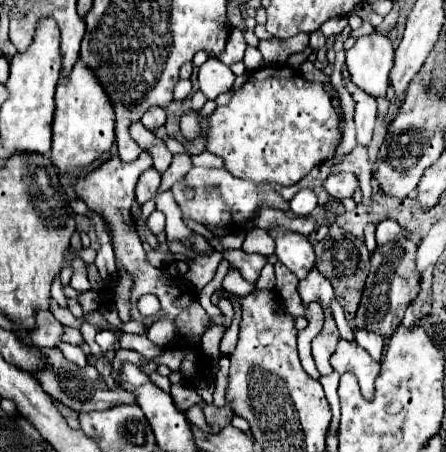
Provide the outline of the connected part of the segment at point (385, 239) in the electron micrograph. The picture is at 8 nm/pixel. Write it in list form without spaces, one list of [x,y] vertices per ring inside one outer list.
[[[383,221],[381,225],[377,225],[375,231],[375,239],[377,245],[385,245],[385,243],[395,243],[399,237],[403,235],[403,229],[395,223],[395,221]]]

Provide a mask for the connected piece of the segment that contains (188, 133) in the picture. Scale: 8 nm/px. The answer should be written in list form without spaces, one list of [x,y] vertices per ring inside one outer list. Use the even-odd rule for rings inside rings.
[[[187,111],[187,115],[181,119],[181,133],[185,135],[185,139],[195,139],[201,135],[201,123],[195,111]]]

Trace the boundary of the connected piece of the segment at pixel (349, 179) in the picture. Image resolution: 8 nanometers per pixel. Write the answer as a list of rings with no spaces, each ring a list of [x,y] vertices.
[[[333,173],[325,181],[325,189],[331,197],[343,199],[343,197],[353,197],[357,189],[357,175],[353,173]]]

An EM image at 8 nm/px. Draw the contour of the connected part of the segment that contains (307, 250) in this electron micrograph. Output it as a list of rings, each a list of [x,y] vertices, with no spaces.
[[[271,229],[269,233],[275,237],[275,255],[279,261],[299,279],[305,279],[315,267],[315,253],[311,243],[305,237],[297,237],[297,233],[289,233],[287,229]]]

